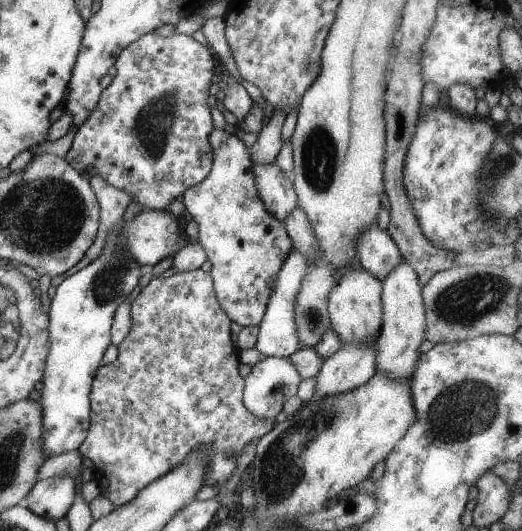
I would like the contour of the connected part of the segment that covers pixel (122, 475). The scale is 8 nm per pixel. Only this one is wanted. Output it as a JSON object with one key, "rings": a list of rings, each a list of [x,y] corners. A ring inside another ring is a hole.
{"rings":[[[199,268],[189,270],[188,272],[176,272],[169,277],[151,278],[145,287],[140,289],[140,292],[135,297],[135,300],[130,304],[130,322],[131,327],[125,339],[117,346],[118,352],[112,362],[100,364],[94,371],[92,384],[89,392],[90,401],[90,422],[86,431],[85,439],[81,442],[77,451],[82,457],[88,457],[93,462],[93,479],[98,483],[100,495],[106,497],[117,506],[127,503],[135,497],[144,485],[150,481],[161,477],[170,469],[173,469],[191,449],[199,444],[209,444],[213,448],[212,456],[210,457],[204,485],[218,483],[218,487],[223,485],[232,475],[235,469],[235,459],[239,455],[242,447],[253,438],[260,438],[265,435],[273,427],[273,418],[258,418],[250,411],[245,409],[242,402],[242,389],[244,379],[237,372],[238,354],[239,351],[231,341],[231,332],[229,331],[230,319],[228,315],[221,309],[220,303],[217,301],[214,294],[212,277],[209,272],[203,272]],[[227,451],[232,451],[233,457],[225,457]]]}

